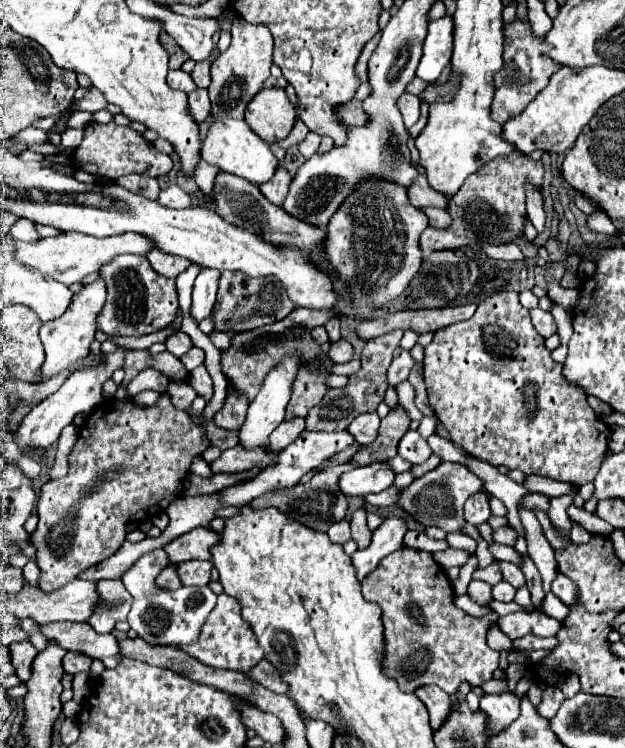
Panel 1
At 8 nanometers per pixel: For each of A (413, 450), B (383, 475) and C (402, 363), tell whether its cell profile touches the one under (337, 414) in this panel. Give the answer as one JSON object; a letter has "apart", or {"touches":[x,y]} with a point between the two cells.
{"A":"apart","B":"apart","C":{"touches":[386,371]}}

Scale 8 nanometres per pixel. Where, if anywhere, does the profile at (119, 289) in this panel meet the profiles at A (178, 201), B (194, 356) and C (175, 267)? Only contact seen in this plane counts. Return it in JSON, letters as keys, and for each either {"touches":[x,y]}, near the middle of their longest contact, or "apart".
{"A":"apart","B":"apart","C":{"touches":[157,272]}}

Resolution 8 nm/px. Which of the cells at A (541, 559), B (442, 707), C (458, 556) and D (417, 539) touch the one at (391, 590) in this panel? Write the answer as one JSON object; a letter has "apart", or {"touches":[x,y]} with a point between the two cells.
{"A":"apart","B":{"touches":[434,685]},"C":{"touches":[437,562]},"D":{"touches":[418,548]}}

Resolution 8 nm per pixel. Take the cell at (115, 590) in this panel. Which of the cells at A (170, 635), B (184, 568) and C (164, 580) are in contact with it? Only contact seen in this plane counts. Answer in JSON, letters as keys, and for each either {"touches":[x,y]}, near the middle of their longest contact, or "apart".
{"A":{"touches":[131,596]},"B":"apart","C":"apart"}

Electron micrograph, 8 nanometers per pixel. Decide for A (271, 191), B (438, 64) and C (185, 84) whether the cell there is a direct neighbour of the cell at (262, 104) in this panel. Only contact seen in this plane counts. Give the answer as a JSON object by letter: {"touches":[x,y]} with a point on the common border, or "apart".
{"A":"apart","B":"apart","C":"apart"}

